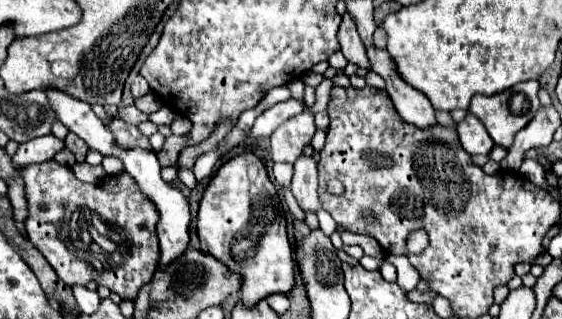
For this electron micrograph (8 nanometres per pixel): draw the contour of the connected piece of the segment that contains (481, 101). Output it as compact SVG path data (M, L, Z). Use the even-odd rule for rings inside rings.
M528 80L528 82L520 82L520 84L512 86L510 90L494 94L494 96L476 94L472 98L472 102L470 102L470 112L482 120L482 124L486 126L490 138L496 144L500 144L504 148L510 148L512 142L514 142L516 132L522 130L530 122L530 118L536 114L538 106L540 106L540 100L538 100L538 80Z

